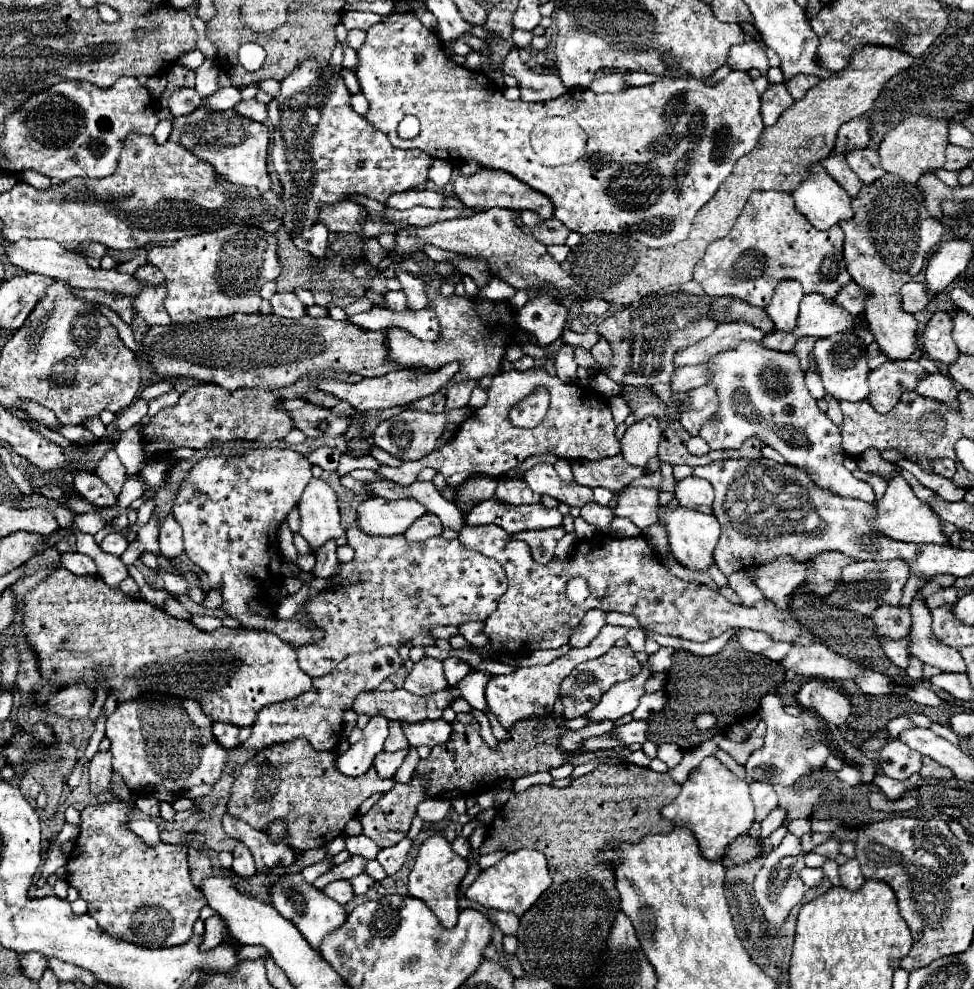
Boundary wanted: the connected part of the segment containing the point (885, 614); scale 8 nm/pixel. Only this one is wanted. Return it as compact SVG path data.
M881 607L871 616L875 623L875 635L889 637L889 639L901 639L907 637L910 632L911 615L909 607Z

